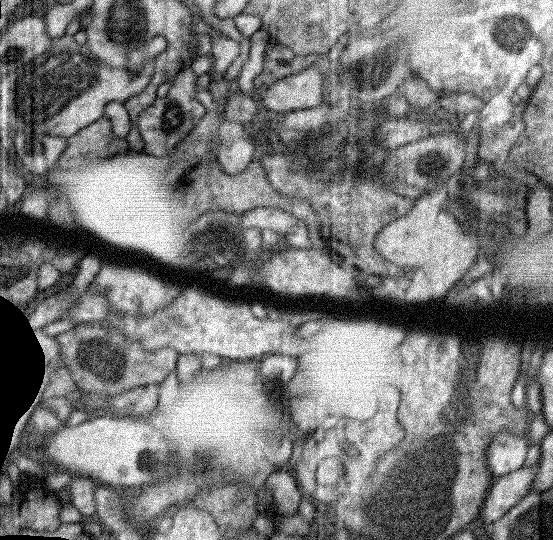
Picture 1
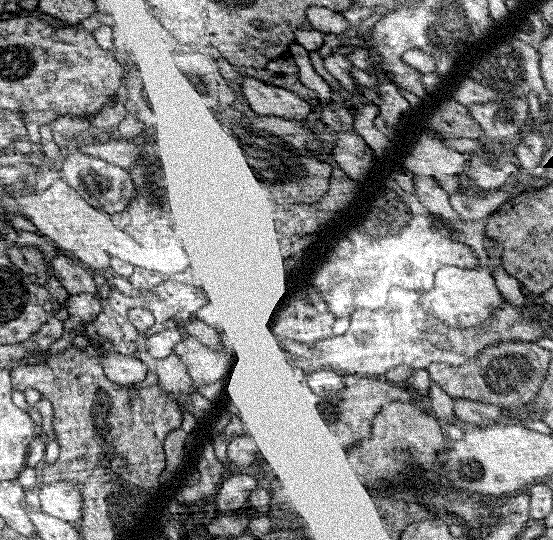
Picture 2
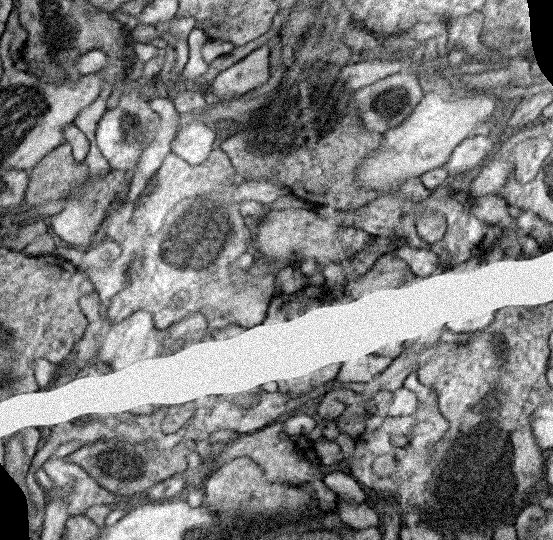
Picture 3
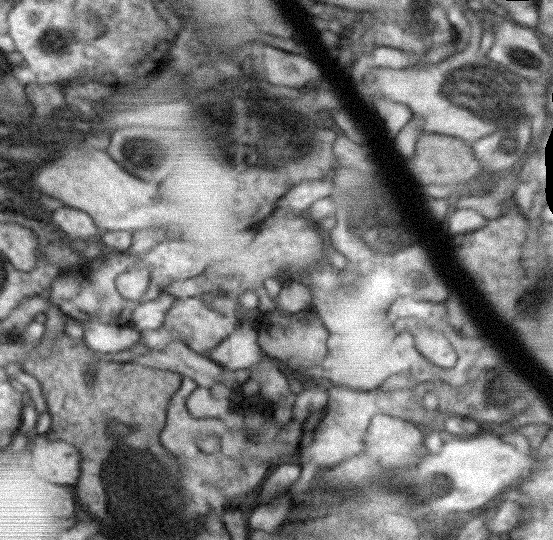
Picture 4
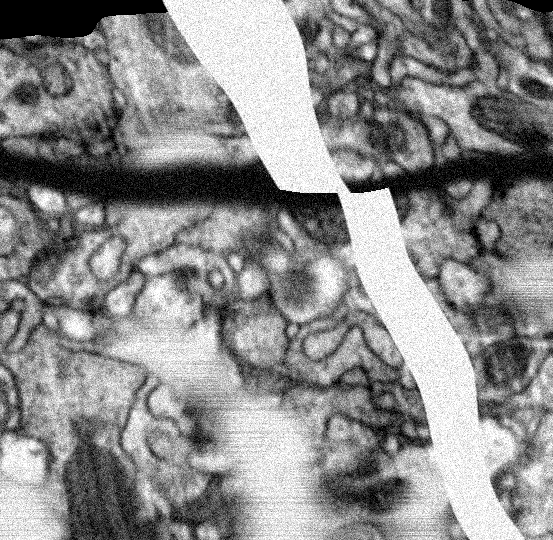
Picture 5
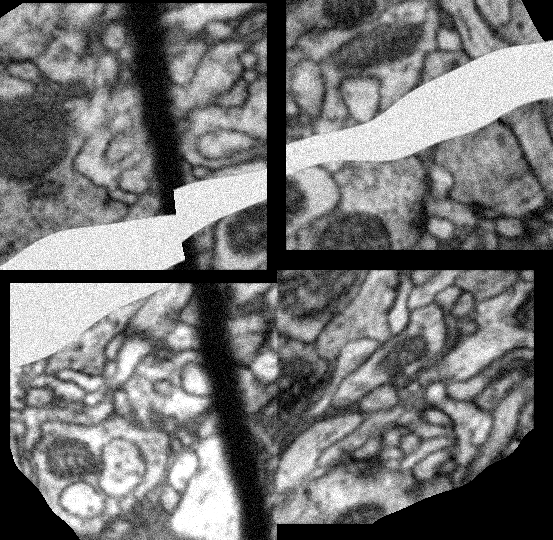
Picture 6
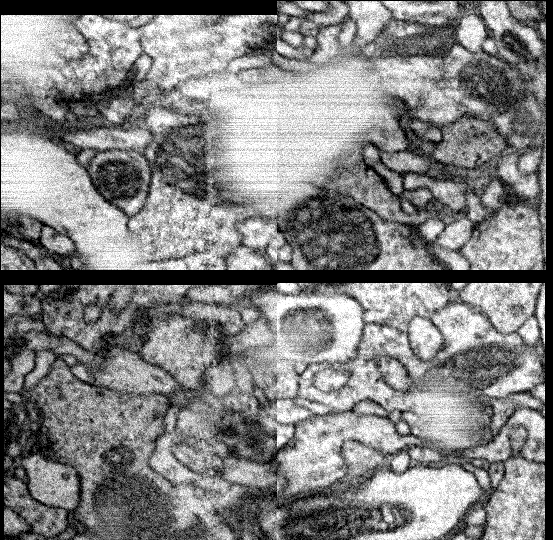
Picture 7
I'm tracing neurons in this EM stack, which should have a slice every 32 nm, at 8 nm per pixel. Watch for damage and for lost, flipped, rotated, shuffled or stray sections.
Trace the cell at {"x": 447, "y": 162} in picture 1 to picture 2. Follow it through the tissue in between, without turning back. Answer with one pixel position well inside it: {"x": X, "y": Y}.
{"x": 98, "y": 183}

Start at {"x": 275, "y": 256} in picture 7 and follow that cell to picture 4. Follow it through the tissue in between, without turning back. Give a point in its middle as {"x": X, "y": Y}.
{"x": 323, "y": 209}

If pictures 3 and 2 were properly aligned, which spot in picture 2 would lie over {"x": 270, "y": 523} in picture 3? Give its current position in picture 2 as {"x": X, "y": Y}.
{"x": 385, "y": 482}

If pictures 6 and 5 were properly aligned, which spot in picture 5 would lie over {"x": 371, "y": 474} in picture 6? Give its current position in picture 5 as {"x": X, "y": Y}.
{"x": 303, "y": 22}

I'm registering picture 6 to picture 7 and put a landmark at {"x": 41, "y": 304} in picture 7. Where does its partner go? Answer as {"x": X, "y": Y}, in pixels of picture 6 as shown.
{"x": 124, "y": 424}

